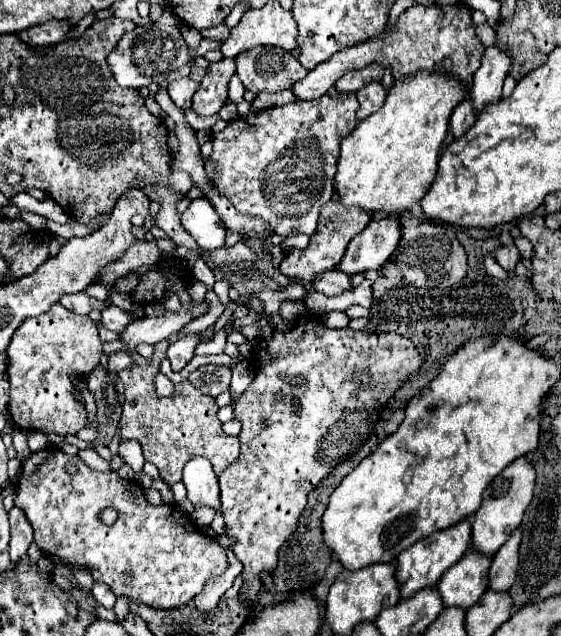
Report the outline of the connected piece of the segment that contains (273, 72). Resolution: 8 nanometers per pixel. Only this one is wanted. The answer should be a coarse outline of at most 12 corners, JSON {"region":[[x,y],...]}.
{"region":[[258,45],[236,57],[248,91],[282,91],[308,75],[288,51]]}

